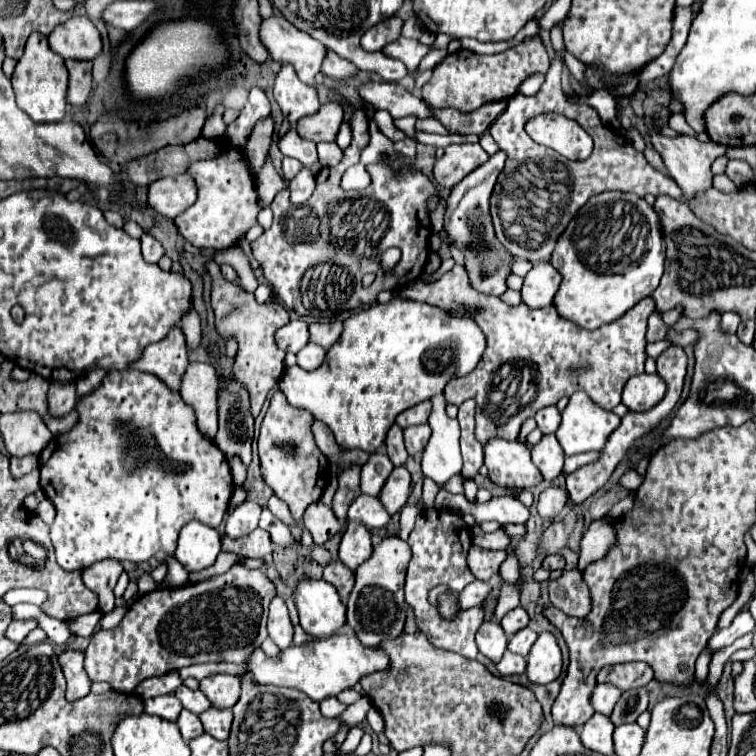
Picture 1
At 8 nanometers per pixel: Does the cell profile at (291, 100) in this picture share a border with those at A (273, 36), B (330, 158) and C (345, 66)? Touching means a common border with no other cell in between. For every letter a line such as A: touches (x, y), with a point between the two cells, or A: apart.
A: touches (304, 82)
B: apart
C: apart

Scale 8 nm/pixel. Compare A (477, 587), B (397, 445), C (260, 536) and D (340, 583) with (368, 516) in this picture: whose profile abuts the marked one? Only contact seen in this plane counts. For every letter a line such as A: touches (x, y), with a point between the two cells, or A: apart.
A: apart
B: apart
C: apart
D: apart

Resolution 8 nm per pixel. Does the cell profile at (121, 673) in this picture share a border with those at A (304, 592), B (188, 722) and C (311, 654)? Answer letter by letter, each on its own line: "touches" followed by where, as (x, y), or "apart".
A: apart
B: apart
C: touches (251, 651)

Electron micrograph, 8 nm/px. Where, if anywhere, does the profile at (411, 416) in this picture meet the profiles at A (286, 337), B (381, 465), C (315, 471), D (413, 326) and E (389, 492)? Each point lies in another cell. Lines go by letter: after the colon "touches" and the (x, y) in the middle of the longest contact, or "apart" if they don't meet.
A: apart
B: apart
C: apart
D: touches (409, 407)
E: apart

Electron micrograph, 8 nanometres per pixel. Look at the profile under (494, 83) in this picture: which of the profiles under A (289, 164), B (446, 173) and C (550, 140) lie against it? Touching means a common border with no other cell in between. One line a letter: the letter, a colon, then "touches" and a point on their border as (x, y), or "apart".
A: apart
B: apart
C: apart

